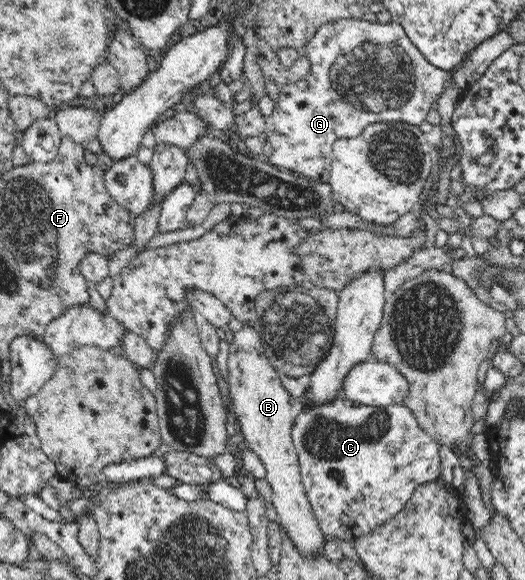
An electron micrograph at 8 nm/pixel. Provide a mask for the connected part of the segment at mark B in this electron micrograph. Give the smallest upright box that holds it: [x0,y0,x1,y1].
[228,324,325,559]

